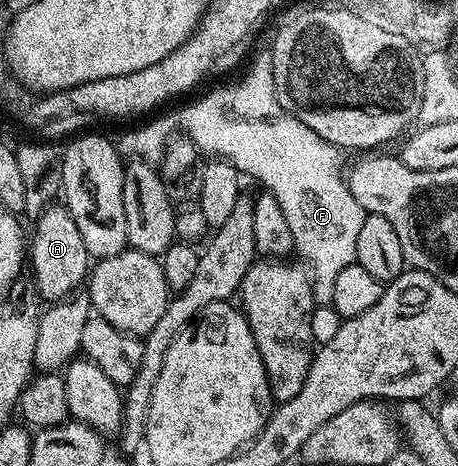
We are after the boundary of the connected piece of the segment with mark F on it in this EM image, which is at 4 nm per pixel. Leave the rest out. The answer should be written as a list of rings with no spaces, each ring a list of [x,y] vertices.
[[[264,49],[251,56],[248,72],[237,83],[228,83],[225,87],[216,87],[205,93],[201,99],[193,101],[189,107],[180,111],[180,123],[183,134],[196,142],[201,152],[208,157],[227,159],[236,166],[236,170],[245,176],[253,175],[258,182],[264,183],[263,190],[271,193],[282,205],[286,221],[290,224],[290,233],[294,233],[295,254],[306,264],[312,276],[312,297],[317,304],[331,304],[334,297],[334,280],[346,265],[356,262],[358,232],[362,230],[365,211],[354,199],[354,193],[348,188],[345,172],[340,172],[344,159],[341,148],[324,142],[314,129],[302,122],[299,115],[290,114],[289,108],[279,103],[275,93],[272,52]]]

